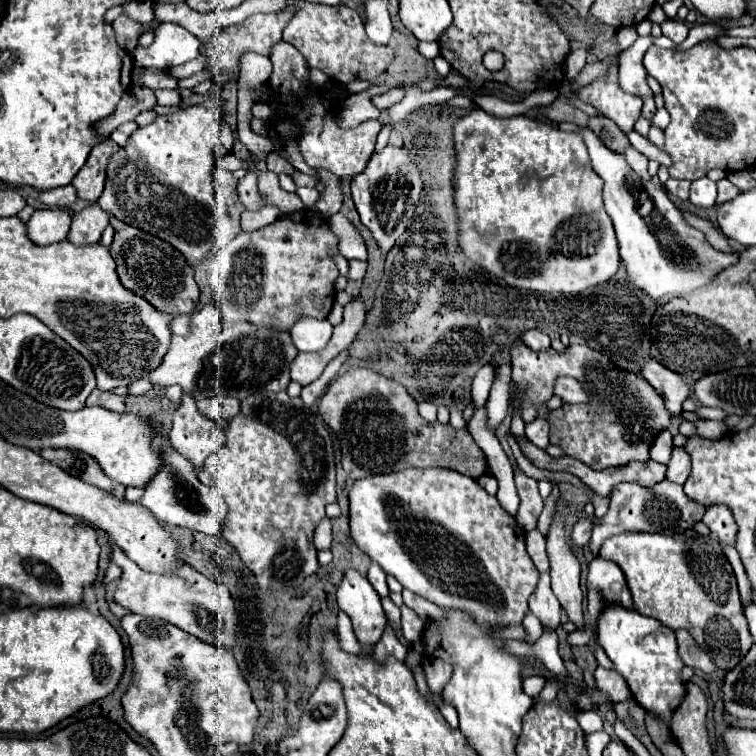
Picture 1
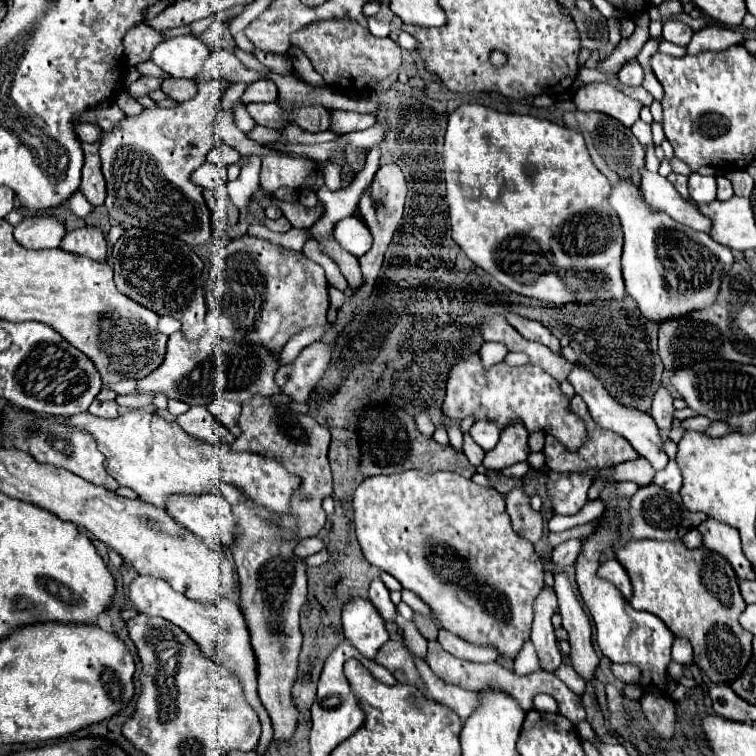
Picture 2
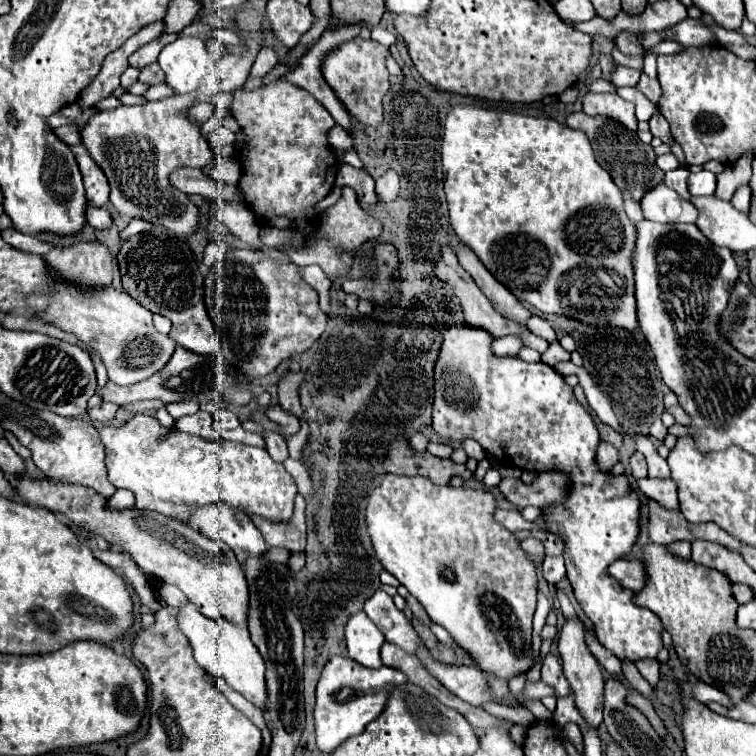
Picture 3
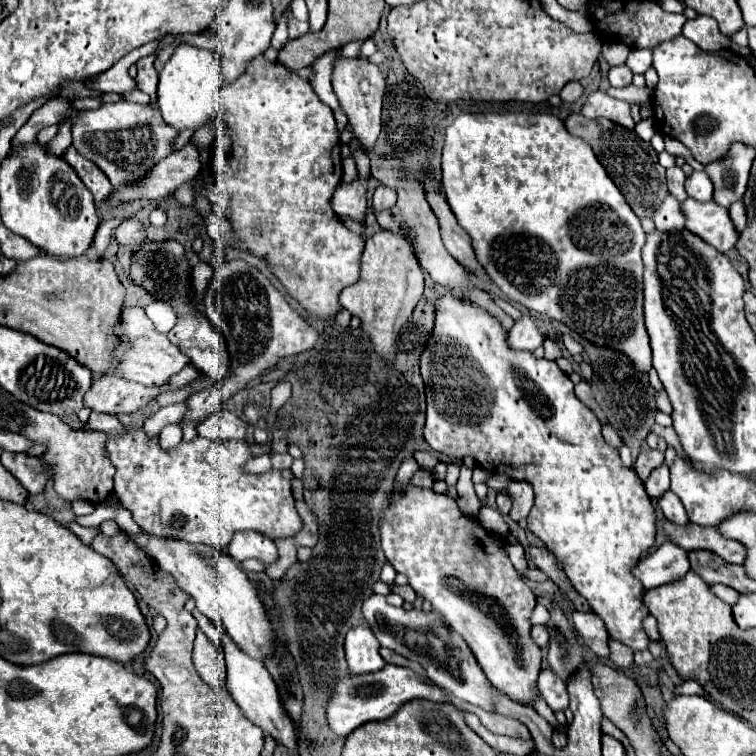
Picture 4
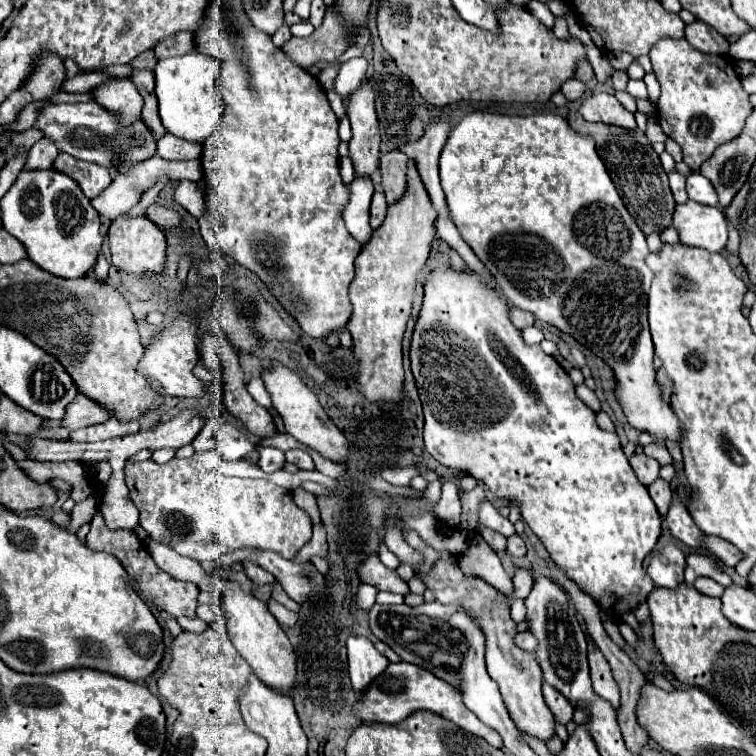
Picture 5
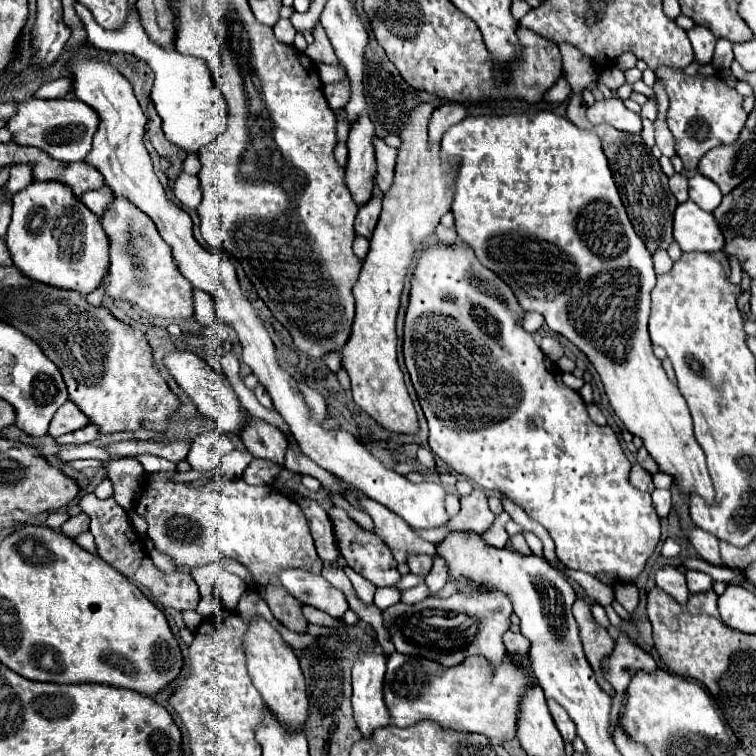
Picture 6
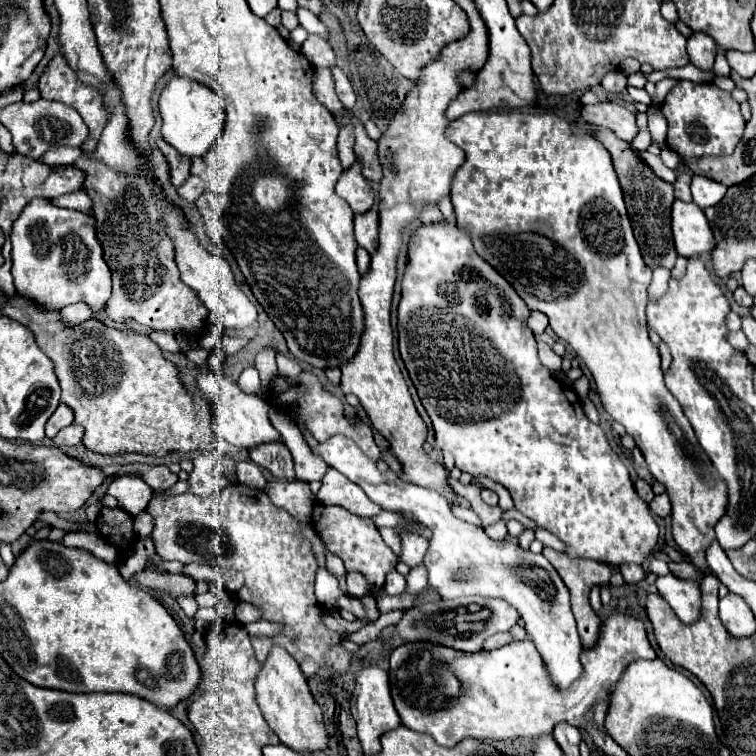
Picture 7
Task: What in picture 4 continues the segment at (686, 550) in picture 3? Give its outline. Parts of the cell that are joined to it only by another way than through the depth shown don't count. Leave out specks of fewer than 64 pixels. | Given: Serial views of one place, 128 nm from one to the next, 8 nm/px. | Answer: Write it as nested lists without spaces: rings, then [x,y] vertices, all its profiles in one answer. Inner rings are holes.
[[[664,542],[636,564],[634,576],[644,584],[644,588],[658,588],[662,584],[680,580],[688,570],[690,562],[686,550],[674,542]]]

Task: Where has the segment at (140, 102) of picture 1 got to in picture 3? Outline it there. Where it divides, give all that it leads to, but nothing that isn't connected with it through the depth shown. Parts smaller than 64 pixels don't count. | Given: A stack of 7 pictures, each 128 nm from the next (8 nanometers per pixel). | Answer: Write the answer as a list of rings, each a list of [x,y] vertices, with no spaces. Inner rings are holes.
[[[158,62],[150,64],[150,68],[144,68],[144,70],[140,72],[140,80],[146,82],[146,84],[160,84],[160,82],[164,80],[164,72],[162,72],[162,68],[158,66]],[[58,126],[52,130],[64,144],[68,146],[74,146],[74,144],[80,144],[80,134],[78,134],[78,128],[72,128],[72,126]]]

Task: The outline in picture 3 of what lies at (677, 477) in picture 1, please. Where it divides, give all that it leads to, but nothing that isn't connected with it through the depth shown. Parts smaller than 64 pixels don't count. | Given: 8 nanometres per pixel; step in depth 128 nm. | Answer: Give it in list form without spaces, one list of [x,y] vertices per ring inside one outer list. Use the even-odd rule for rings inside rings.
[[[642,478],[638,480],[638,486],[648,498],[662,504],[662,508],[678,510],[678,492],[676,492],[676,484],[672,482],[672,478],[664,478],[664,480]]]

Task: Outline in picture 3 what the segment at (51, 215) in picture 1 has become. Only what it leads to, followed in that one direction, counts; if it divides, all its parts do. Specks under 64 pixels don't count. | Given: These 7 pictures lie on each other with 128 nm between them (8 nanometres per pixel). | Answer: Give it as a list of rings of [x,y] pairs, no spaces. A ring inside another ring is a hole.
[[[6,228],[2,230],[2,238],[16,250],[22,250],[22,252],[30,252],[30,254],[38,254],[38,256],[44,256],[52,246],[46,244],[46,242],[40,242],[38,238],[34,236],[24,236],[22,232],[16,232],[14,228]]]

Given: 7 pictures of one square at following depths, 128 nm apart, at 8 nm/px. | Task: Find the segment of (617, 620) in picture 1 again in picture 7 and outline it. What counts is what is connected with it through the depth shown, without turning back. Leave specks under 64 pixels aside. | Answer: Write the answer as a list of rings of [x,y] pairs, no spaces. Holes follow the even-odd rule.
[[[442,220],[442,222],[436,222],[436,224],[422,224],[410,236],[408,264],[406,264],[406,270],[404,270],[404,276],[402,276],[402,300],[400,300],[400,306],[398,306],[400,356],[406,364],[406,370],[408,370],[410,378],[412,378],[416,390],[418,390],[418,396],[420,396],[428,416],[432,418],[434,432],[436,432],[436,446],[440,450],[452,452],[454,460],[456,460],[456,466],[462,472],[470,472],[474,476],[486,476],[486,478],[502,484],[510,492],[516,510],[520,510],[530,520],[534,520],[540,528],[558,536],[568,546],[568,550],[566,550],[568,556],[590,558],[590,560],[604,562],[604,564],[626,564],[626,562],[642,564],[652,554],[652,550],[658,542],[658,526],[656,526],[656,522],[650,514],[650,508],[636,494],[636,490],[632,486],[632,480],[630,480],[630,474],[628,474],[628,468],[624,466],[624,462],[618,458],[618,454],[606,442],[606,436],[604,436],[602,428],[598,424],[592,424],[586,418],[576,392],[570,390],[570,386],[558,382],[550,374],[550,370],[540,362],[534,334],[526,324],[528,316],[530,316],[530,310],[524,304],[524,300],[514,292],[514,288],[486,260],[482,260],[476,254],[474,246],[472,246],[472,240],[470,240],[470,234],[466,230],[456,228],[454,222]]]

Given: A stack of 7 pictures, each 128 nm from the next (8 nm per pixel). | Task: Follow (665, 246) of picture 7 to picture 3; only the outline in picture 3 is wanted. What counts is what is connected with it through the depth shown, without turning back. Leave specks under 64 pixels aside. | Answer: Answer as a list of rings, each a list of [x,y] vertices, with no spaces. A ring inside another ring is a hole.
[[[576,112],[566,118],[566,124],[574,130],[582,130],[588,136],[596,154],[596,162],[600,162],[602,168],[610,172],[614,184],[620,190],[626,190],[636,202],[640,202],[646,192],[650,192],[652,188],[664,182],[664,172],[656,166],[656,154],[652,146],[642,144],[636,132],[626,130],[620,122],[606,116],[586,116],[584,112]]]

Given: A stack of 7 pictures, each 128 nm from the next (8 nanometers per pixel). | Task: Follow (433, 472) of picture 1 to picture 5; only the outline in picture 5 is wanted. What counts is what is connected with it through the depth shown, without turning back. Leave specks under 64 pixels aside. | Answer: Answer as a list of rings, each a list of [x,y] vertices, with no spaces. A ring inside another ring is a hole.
[[[416,532],[404,534],[404,540],[412,548],[416,548],[416,550],[420,550],[424,554],[424,562],[416,570],[416,574],[434,592],[436,600],[440,600],[440,602],[462,600],[464,606],[470,610],[470,614],[484,628],[484,634],[486,634],[486,640],[488,640],[488,648],[486,648],[488,672],[490,672],[492,680],[498,682],[504,704],[506,704],[506,708],[510,712],[510,718],[518,726],[518,730],[528,734],[528,736],[534,736],[534,738],[538,738],[542,742],[548,742],[554,736],[556,720],[554,720],[552,712],[548,710],[548,706],[546,706],[546,702],[542,698],[540,666],[536,664],[534,654],[524,652],[524,650],[516,648],[516,644],[512,644],[512,640],[516,636],[516,622],[510,618],[510,608],[504,602],[504,594],[500,594],[498,590],[494,590],[492,586],[488,586],[486,582],[482,582],[478,578],[464,576],[460,572],[460,568],[458,568],[458,560],[456,560],[454,554],[432,550],[428,544],[424,544],[420,540],[420,536]]]

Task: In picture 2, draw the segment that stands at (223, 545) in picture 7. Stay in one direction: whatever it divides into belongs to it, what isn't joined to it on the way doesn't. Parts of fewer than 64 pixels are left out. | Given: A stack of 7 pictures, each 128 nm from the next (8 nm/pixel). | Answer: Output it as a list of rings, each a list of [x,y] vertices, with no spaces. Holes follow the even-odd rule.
[[[132,410],[126,416],[104,420],[88,412],[70,418],[58,416],[72,426],[92,432],[100,452],[106,456],[104,468],[120,484],[132,488],[140,500],[164,508],[168,496],[202,496],[208,494],[218,482],[236,486],[240,492],[250,496],[256,504],[276,512],[290,512],[290,498],[300,486],[300,478],[282,468],[280,462],[260,456],[256,452],[234,452],[228,444],[220,448],[200,442],[186,434],[176,422],[166,422],[156,412]]]

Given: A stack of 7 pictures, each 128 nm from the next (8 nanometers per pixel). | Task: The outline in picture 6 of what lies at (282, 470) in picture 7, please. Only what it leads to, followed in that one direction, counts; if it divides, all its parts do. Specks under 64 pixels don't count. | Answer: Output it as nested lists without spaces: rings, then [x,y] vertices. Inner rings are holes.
[[[252,416],[248,420],[248,426],[244,428],[244,432],[240,434],[240,438],[242,438],[246,450],[254,458],[264,458],[278,466],[284,466],[288,440],[278,428],[272,428],[268,422]]]

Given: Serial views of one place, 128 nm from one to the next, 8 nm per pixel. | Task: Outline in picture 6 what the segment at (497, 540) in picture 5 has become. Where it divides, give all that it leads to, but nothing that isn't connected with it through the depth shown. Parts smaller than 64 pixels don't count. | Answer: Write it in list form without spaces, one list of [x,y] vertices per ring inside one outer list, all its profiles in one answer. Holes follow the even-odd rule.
[[[474,488],[468,496],[460,498],[460,502],[462,510],[458,512],[458,516],[452,518],[450,530],[474,530],[478,534],[484,534],[494,522],[494,514],[488,508],[484,490]],[[429,528],[429,529],[414,529],[420,536],[424,536],[424,540],[428,540],[428,542],[440,542],[442,538],[444,538],[444,534],[446,534],[446,530],[442,530],[442,528]]]

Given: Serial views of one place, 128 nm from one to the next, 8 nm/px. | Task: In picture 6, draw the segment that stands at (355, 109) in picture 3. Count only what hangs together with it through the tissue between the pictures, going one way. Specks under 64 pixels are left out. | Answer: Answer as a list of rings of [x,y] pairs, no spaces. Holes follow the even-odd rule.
[[[362,114],[350,128],[348,164],[344,176],[344,184],[348,186],[358,206],[364,206],[372,198],[372,186],[376,174],[372,136],[374,136],[374,124],[366,114]]]

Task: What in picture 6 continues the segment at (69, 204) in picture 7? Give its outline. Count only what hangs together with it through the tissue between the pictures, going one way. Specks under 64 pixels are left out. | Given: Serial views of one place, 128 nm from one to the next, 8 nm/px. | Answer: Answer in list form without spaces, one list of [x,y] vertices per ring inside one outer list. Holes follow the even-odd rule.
[[[102,186],[100,190],[92,190],[92,192],[84,192],[80,196],[80,202],[84,202],[86,208],[90,208],[96,216],[102,216],[102,212],[108,208],[108,204],[112,202],[114,192],[108,186]]]

